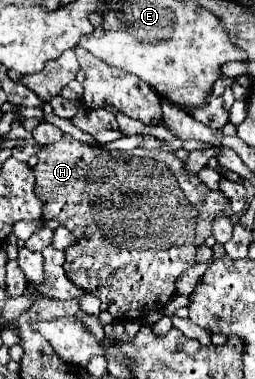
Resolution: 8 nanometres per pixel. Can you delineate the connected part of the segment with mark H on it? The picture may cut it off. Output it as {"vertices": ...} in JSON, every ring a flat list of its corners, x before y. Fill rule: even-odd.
{"vertices":[[64,139,64,141,58,141,58,143,46,147,44,151,40,151,38,153,38,163,34,165,32,171,34,171,34,177,36,177,36,189,34,189,34,193,42,201,42,217,44,219,56,219,62,227,66,227,76,237,76,243,70,245,64,251,66,253,66,263,64,263,66,277,72,283,76,283,78,287,82,287,86,293,96,295,102,301,100,309,108,311,118,321,122,321,122,319,138,319,138,313,154,311,154,307,160,309,160,307,164,307,176,295,176,281,178,281,178,277,188,267,196,264,196,249,210,237,212,221,214,221,216,213,224,211,230,205,230,199,224,193,208,189,198,179,198,175,192,175,186,170,184,163,174,153,158,151,158,149,136,147,132,151,120,151,120,149,118,151,100,151,100,149,92,147,92,145,86,145,86,143,80,143,80,141,66,141]]}

